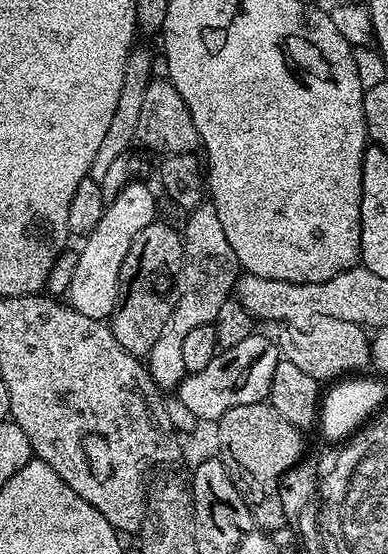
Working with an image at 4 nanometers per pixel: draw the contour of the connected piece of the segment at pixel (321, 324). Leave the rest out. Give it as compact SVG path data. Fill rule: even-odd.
M317 317L309 325L299 325L294 329L283 329L277 338L277 346L282 358L293 361L309 377L320 381L338 381L344 377L362 372L362 367L370 368L371 339L362 326L353 321L337 321L337 317Z

